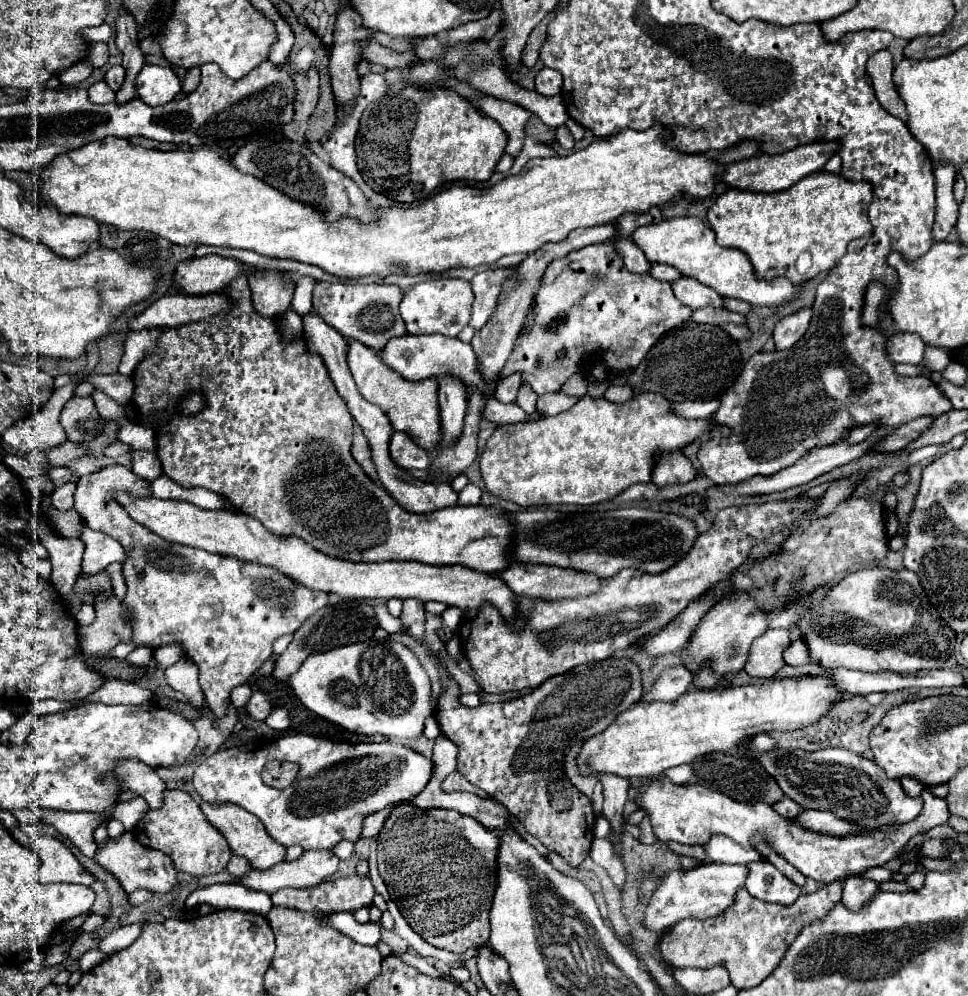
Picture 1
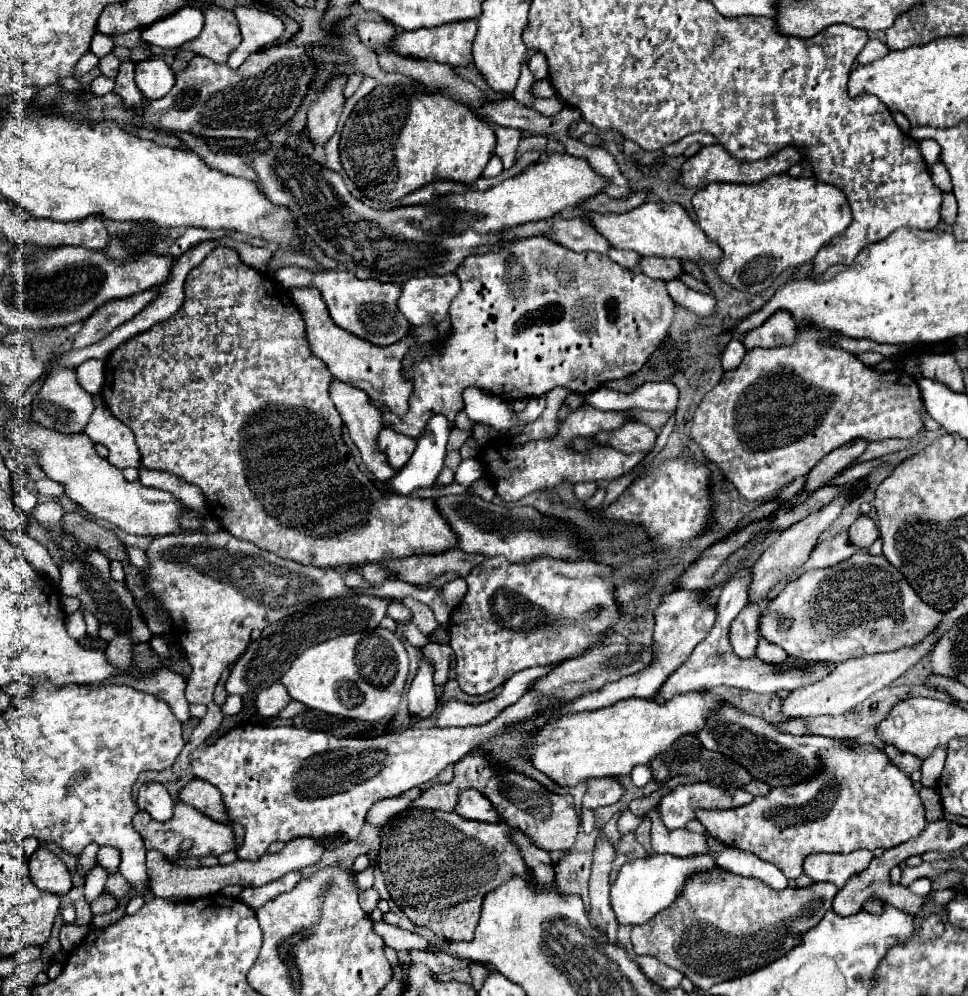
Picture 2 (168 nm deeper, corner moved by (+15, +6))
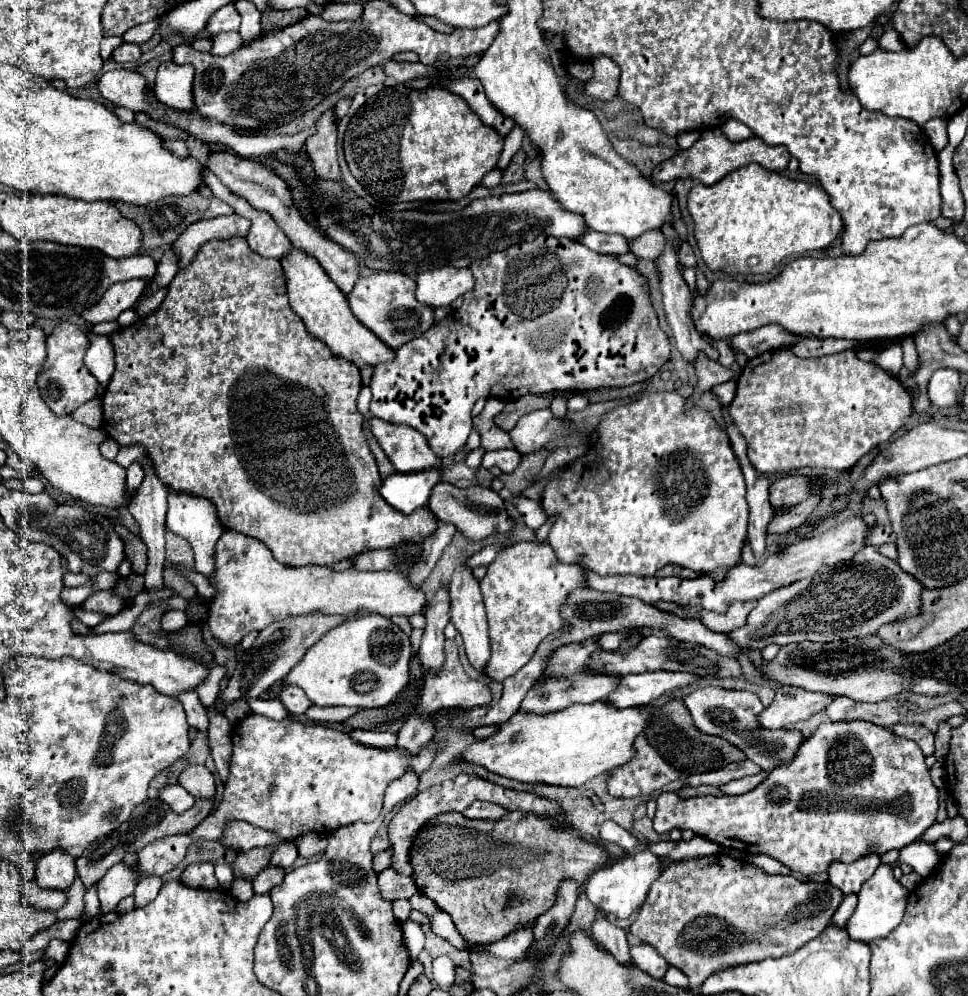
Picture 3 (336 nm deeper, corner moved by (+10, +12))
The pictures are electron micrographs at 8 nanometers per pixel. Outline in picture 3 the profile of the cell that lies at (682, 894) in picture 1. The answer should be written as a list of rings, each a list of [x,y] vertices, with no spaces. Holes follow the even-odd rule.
[[[637,852],[631,856],[625,856],[623,860],[617,860],[597,872],[591,874],[591,878],[587,880],[587,888],[585,894],[587,898],[601,910],[605,910],[607,914],[615,916],[615,918],[629,918],[635,914],[635,910],[639,910],[647,898],[647,892],[651,888],[651,884],[661,876],[661,864],[659,858],[653,852]]]

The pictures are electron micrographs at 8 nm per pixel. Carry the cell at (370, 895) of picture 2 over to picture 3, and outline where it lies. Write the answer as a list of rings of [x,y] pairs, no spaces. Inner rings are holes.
[[[387,868],[379,874],[379,888],[387,900],[409,899],[418,892],[412,875],[397,874],[393,868]]]

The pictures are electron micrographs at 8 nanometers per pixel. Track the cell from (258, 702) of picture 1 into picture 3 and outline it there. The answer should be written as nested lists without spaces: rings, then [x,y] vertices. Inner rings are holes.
[[[289,686],[289,688],[283,688],[281,694],[279,694],[279,700],[285,704],[285,708],[295,714],[295,716],[301,716],[307,712],[307,708],[313,706],[313,702],[309,702],[309,698],[305,696],[305,692],[301,692],[301,688],[297,686]]]

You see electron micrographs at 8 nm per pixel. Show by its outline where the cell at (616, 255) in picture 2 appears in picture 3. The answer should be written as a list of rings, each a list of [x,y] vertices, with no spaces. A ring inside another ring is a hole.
[[[587,230],[585,236],[581,236],[581,244],[585,244],[587,248],[599,252],[599,254],[625,254],[629,252],[629,242],[625,236],[617,236],[617,234],[599,234],[593,230]]]

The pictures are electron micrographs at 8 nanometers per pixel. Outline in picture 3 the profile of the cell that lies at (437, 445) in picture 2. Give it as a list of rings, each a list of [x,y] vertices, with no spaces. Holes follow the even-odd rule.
[[[429,468],[425,472],[393,472],[389,478],[383,480],[379,494],[383,500],[399,510],[401,514],[411,514],[415,508],[427,506],[431,488],[441,480],[441,472]]]

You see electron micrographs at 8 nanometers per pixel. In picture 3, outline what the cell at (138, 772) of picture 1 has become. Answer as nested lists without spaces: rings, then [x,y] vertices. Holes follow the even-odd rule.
[[[179,784],[175,786],[165,786],[159,794],[159,798],[171,806],[173,812],[185,812],[195,804],[195,796],[189,796],[189,792],[185,792],[185,788],[181,788]]]

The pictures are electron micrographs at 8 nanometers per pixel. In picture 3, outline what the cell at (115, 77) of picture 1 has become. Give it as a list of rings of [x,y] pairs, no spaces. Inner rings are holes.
[[[121,44],[115,52],[113,52],[113,60],[115,62],[131,62],[131,60],[139,60],[141,58],[141,48],[139,44]]]

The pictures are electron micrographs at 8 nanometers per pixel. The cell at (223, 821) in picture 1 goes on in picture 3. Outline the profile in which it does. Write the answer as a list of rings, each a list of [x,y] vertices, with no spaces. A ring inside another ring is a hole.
[[[189,764],[179,776],[179,784],[195,798],[215,798],[215,778],[201,764]]]

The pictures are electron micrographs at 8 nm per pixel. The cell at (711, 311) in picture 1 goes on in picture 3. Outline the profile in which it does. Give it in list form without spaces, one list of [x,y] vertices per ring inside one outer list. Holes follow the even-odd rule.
[[[681,242],[679,246],[679,260],[683,266],[695,266],[695,254],[693,254],[693,248],[689,246],[689,242]]]

